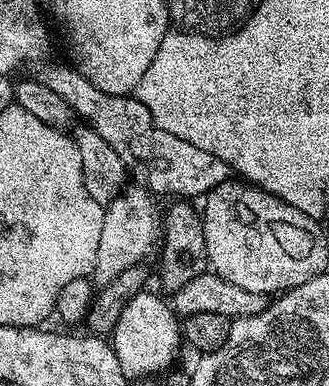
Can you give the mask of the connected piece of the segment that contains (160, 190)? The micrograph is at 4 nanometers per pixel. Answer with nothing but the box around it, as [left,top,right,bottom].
[41,63,232,197]

